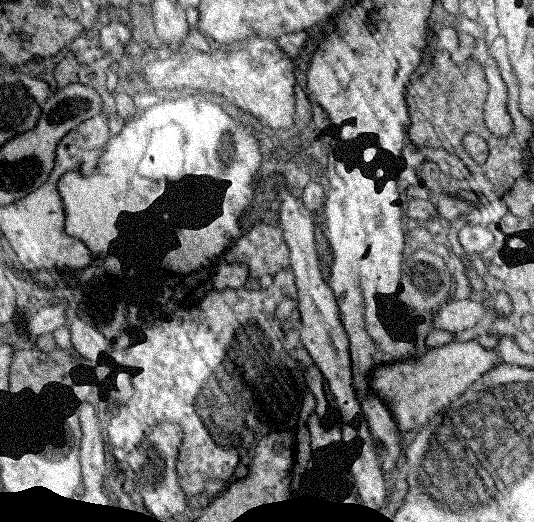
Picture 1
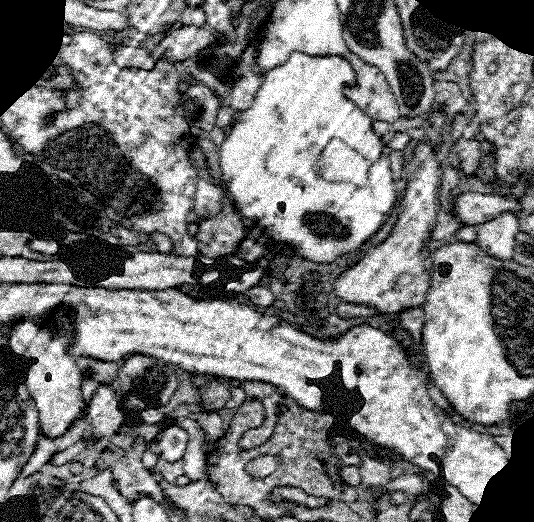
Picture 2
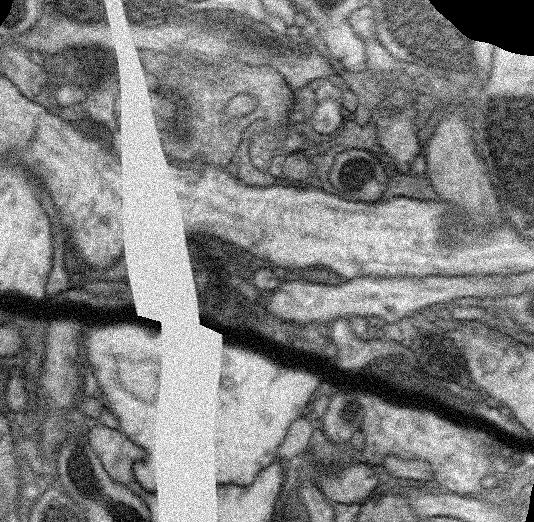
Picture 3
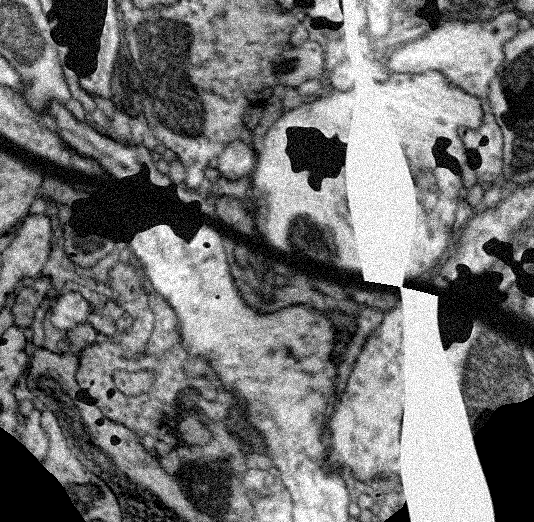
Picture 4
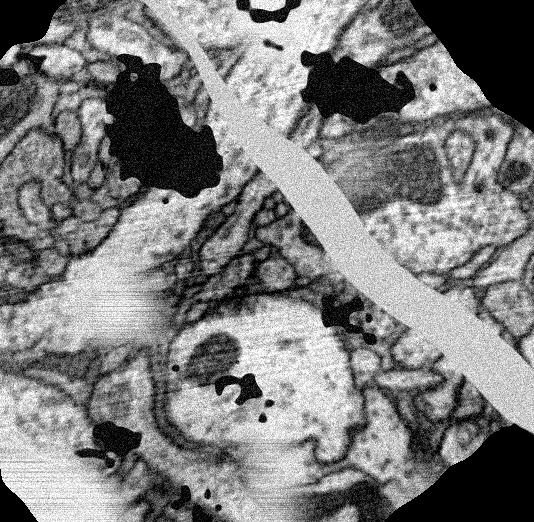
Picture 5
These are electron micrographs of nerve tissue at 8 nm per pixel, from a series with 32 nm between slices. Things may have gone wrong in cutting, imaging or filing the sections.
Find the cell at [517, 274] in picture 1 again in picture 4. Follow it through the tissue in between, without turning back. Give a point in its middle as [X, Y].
[22, 307]

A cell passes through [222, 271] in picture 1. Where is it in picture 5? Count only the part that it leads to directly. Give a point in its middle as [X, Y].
[278, 274]

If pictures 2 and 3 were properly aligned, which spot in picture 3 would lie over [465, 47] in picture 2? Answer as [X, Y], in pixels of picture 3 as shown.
[28, 510]

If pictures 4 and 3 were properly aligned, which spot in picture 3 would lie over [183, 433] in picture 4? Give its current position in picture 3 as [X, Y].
[164, 99]

